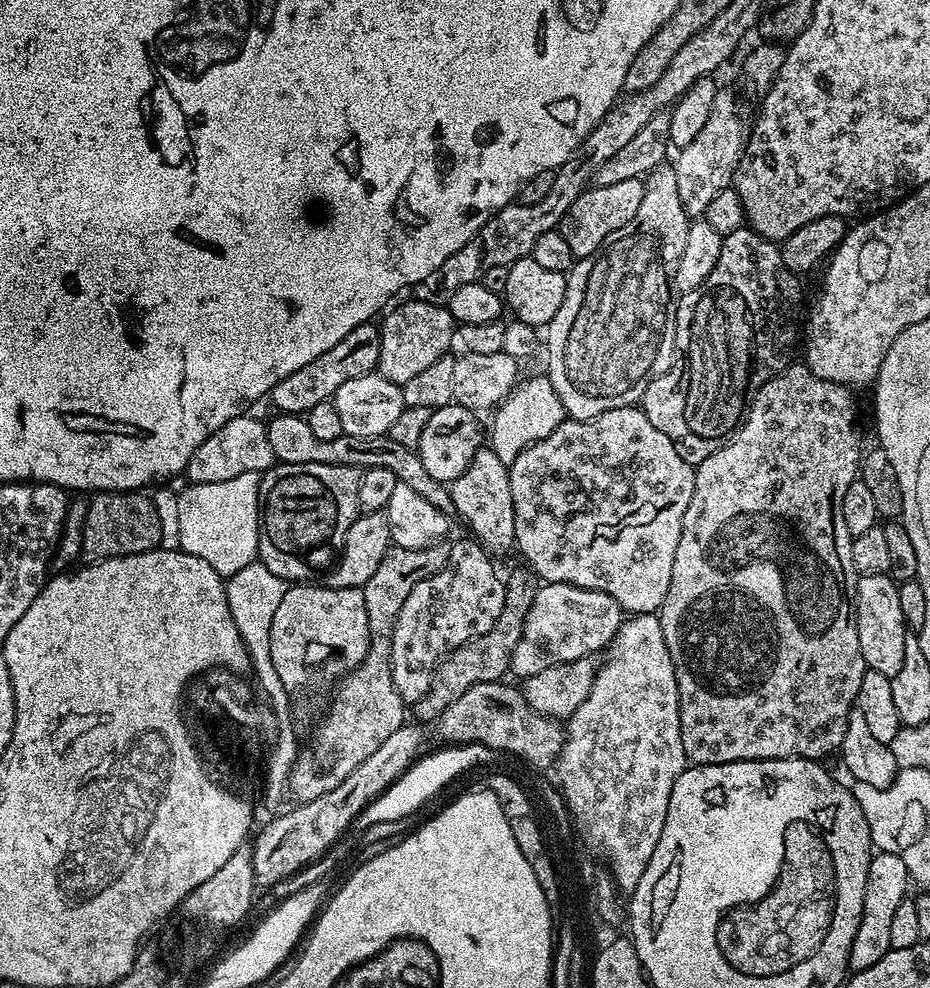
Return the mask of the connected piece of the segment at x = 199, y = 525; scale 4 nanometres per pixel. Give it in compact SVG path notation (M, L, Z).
M261 473L238 474L226 482L189 483L188 489L176 500L176 532L180 535L179 551L189 552L202 562L210 562L218 575L229 578L257 559L260 549L260 477Z

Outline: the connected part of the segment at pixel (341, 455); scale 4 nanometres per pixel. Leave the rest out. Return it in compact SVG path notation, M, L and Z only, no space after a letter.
M281 412L273 415L273 420L267 421L268 437L270 438L270 448L272 455L279 463L282 464L341 464L342 466L351 466L351 468L363 470L365 468L373 468L374 466L386 466L386 470L394 470L397 481L401 484L409 484L411 488L422 494L422 498L426 498L426 502L433 503L438 506L438 510L451 513L453 511L451 494L449 485L443 484L438 478L430 478L430 474L426 474L426 466L422 466L422 458L419 451L415 447L407 448L400 440L395 440L395 435L386 436L346 436L342 435L329 441L319 439L317 435L310 430L307 419L303 415L293 414L290 412Z

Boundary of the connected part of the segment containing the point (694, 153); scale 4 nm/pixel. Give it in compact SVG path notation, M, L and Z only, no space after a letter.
M717 91L706 124L695 135L690 146L679 149L677 156L680 157L672 164L674 178L678 178L678 198L689 218L703 217L714 194L733 183L736 167L740 164L740 155L744 152L749 135L749 125L744 125L744 108L736 101L735 94Z

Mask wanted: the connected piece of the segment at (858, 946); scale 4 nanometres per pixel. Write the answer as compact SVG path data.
M877 851L868 867L866 894L862 902L862 918L858 922L858 934L854 934L854 946L850 946L848 967L852 972L861 972L885 954L892 951L890 946L890 925L898 906L909 895L910 879L906 865L898 855Z

